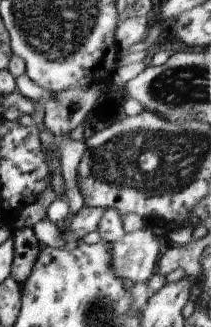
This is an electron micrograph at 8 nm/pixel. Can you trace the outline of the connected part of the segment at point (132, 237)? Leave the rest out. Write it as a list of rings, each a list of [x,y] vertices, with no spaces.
[[[150,226],[143,227],[139,231],[126,232],[121,241],[116,241],[111,244],[111,269],[121,275],[121,278],[128,277],[135,283],[130,288],[131,293],[131,309],[133,311],[142,311],[147,305],[151,292],[147,288],[147,280],[151,275],[157,272],[158,259],[161,256],[161,244],[159,238],[153,233]]]

